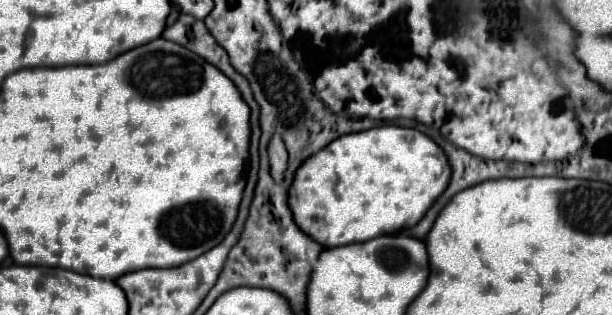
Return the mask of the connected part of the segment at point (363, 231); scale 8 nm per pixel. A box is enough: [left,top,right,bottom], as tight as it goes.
[289,125,449,247]

